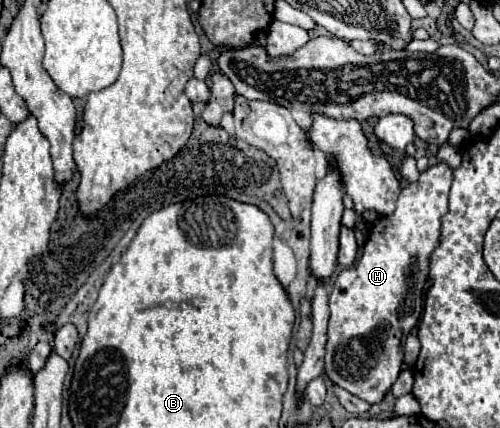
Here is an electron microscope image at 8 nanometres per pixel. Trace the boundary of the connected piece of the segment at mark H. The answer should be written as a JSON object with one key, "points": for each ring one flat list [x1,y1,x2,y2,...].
{"points":[[439,162,431,166,427,172,419,176,417,182,411,182,401,190,397,198,397,208,391,216,379,218,367,234,367,242,363,246,363,256,351,268,345,268,337,280,333,282,329,294,329,330,327,330,327,354,325,354,325,374,329,380,343,390,359,396,369,404,377,404,385,398,385,394,395,384,401,374,403,354,405,354,405,338,419,324,423,312,423,294,425,284,429,280,431,254,435,246,439,246,441,234,441,216,447,214,449,206,449,190,451,190,453,170]]}

